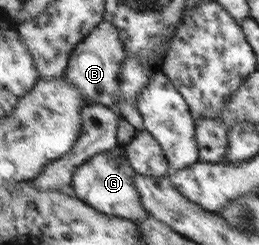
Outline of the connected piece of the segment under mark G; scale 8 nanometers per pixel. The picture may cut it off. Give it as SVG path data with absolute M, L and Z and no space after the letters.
M118 145L111 150L91 157L86 163L76 168L73 175L73 186L77 196L90 204L94 209L109 216L118 216L139 221L149 217L148 210L143 206L139 189L135 186L137 172L131 166L127 156L127 148Z

